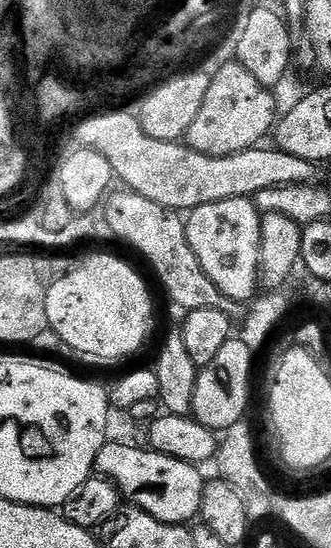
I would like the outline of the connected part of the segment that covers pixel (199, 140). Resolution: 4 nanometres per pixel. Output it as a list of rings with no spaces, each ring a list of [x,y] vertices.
[[[229,62],[212,80],[212,88],[208,88],[208,96],[204,96],[204,105],[196,120],[192,120],[192,128],[188,128],[184,139],[185,145],[196,152],[216,156],[232,156],[236,152],[255,149],[275,129],[279,117],[278,102],[274,99],[275,91],[260,84],[248,68],[239,62]]]

